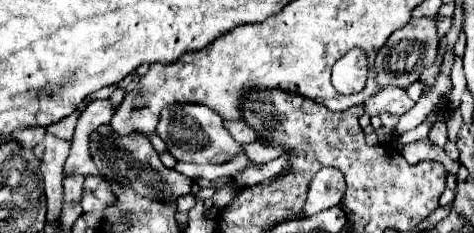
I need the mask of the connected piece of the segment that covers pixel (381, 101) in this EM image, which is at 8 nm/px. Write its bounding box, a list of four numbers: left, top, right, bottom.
[365,87,415,115]

